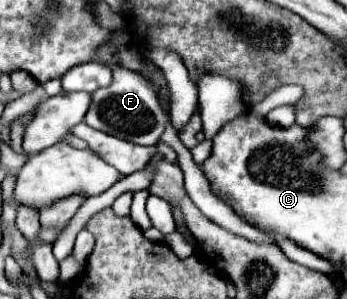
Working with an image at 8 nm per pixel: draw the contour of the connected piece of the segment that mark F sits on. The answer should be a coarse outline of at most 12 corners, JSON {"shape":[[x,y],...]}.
{"shape":[[110,64],[85,124],[157,144],[169,122],[141,74]]}

